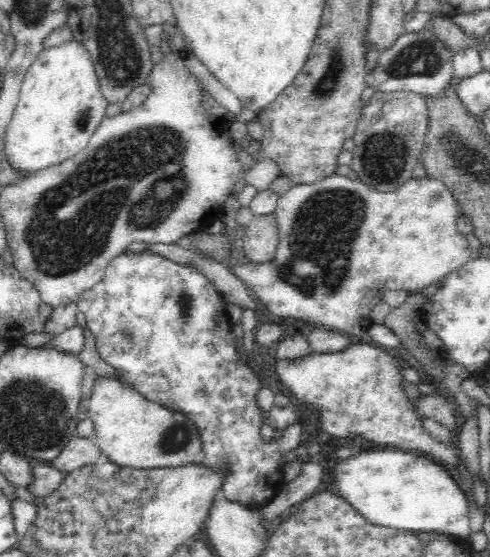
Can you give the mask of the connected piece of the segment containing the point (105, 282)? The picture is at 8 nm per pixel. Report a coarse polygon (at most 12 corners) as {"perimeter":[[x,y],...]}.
{"perimeter":[[123,253],[79,295],[99,356],[197,426],[255,509],[299,445],[191,264]]}

